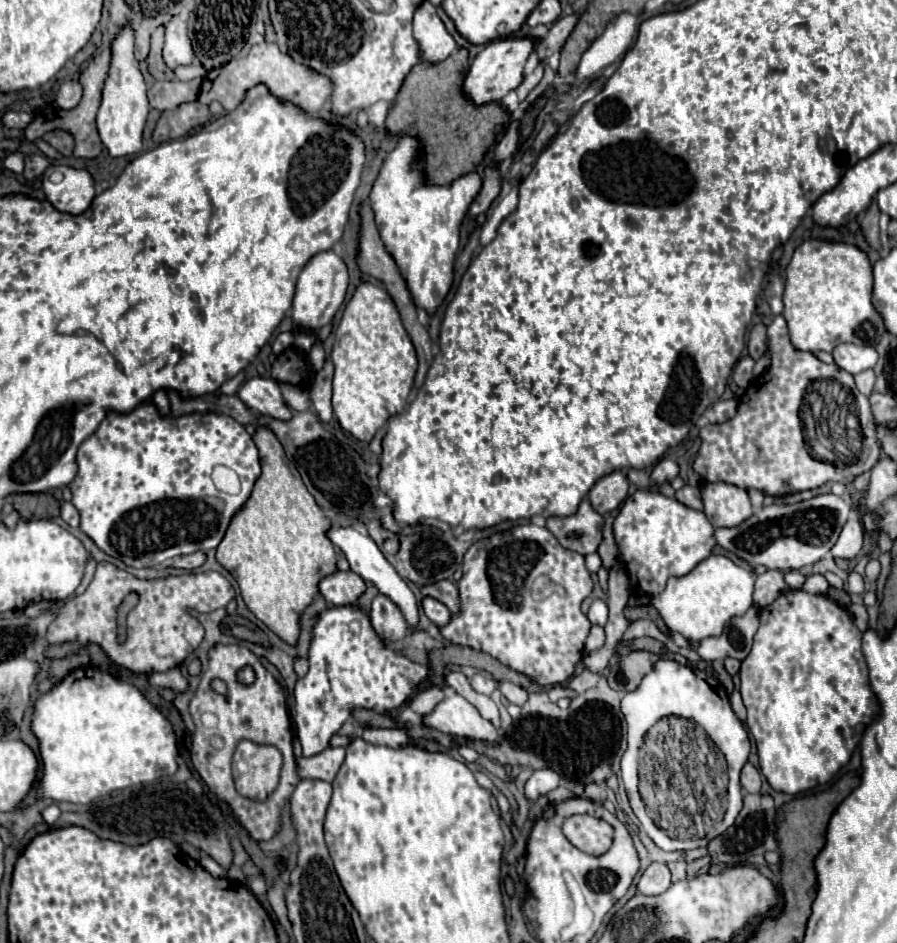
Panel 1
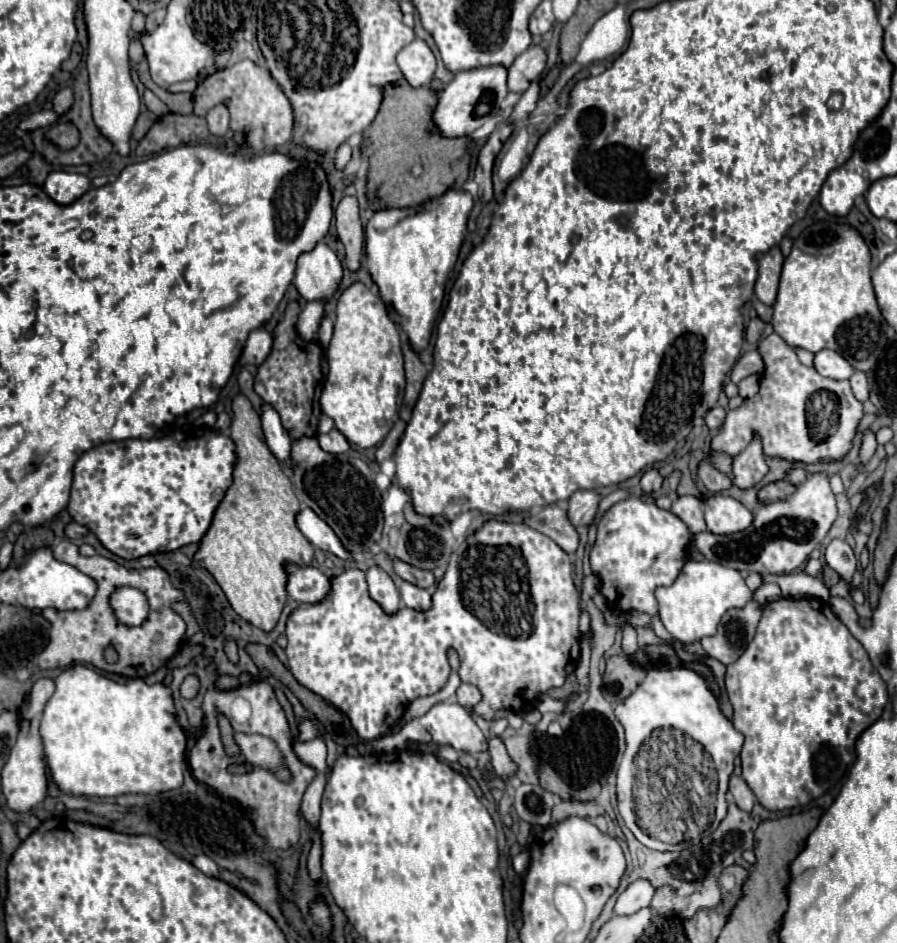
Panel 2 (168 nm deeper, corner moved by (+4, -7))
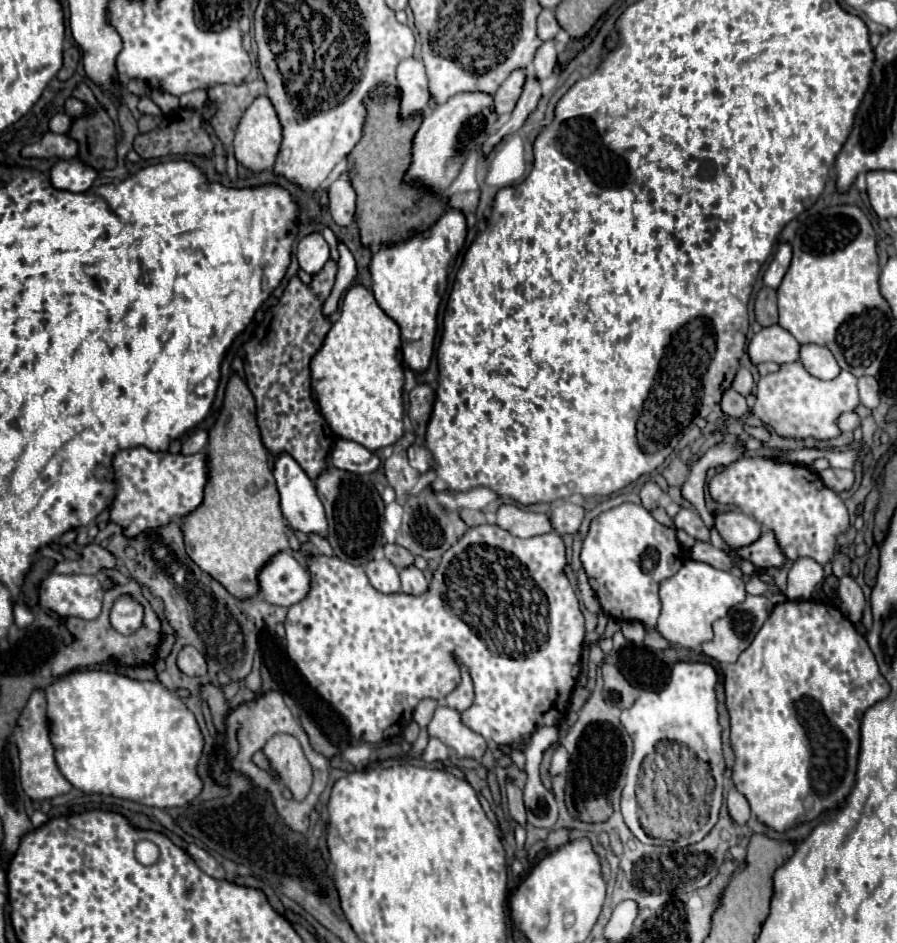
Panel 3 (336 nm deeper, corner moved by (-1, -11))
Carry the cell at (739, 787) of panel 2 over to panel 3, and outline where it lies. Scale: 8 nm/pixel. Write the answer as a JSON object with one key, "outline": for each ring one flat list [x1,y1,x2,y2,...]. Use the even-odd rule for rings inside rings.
{"outline":[[735,788,729,790,729,796,727,796,727,810,729,810,729,818,743,826,749,818,751,818,751,808,749,808,749,802,743,794,739,794]]}

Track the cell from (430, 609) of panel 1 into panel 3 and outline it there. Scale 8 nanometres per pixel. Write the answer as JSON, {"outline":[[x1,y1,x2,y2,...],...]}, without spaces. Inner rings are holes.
{"outline":[[407,566,407,568,403,568,403,570,399,572,399,576,401,576,401,590,403,590,405,594,417,596,417,594,423,594,423,592,427,590,427,586,429,586,429,582,425,580,423,572,421,572,417,566]]}

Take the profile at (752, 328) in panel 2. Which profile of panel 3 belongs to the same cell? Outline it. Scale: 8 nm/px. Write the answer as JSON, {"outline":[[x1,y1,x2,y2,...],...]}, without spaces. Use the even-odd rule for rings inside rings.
{"outline":[[763,286,755,298,755,318,761,326,777,324,777,294,773,288]]}

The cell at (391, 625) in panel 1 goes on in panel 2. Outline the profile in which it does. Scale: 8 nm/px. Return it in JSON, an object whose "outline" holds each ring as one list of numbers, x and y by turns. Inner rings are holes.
{"outline":[[372,566,366,574,366,580,368,580,370,598,374,602,378,602,378,606,382,606,384,614,396,614,400,608,400,594,398,594,392,578,384,570]]}

